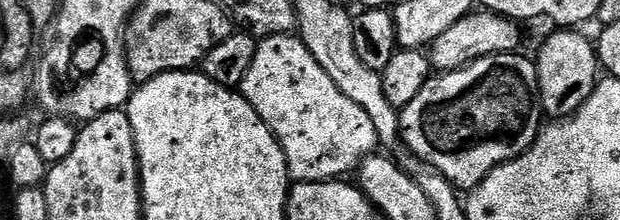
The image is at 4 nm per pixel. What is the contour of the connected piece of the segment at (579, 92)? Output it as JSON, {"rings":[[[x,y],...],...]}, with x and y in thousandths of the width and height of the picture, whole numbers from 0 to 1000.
{"rings":[[[895,136],[861,259],[869,441],[877,514],[889,536],[913,536],[926,518],[956,427],[969,359],[969,295],[961,205],[953,200],[934,136]]]}

